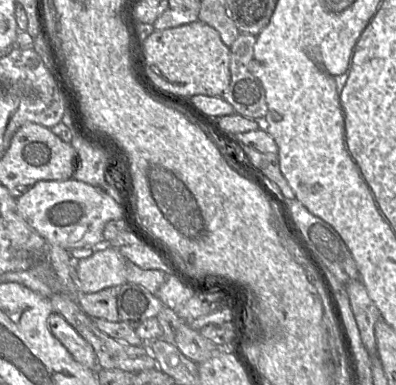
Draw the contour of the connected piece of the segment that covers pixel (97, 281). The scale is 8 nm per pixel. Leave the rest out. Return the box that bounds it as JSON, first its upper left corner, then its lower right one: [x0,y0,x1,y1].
[76,245,127,292]

